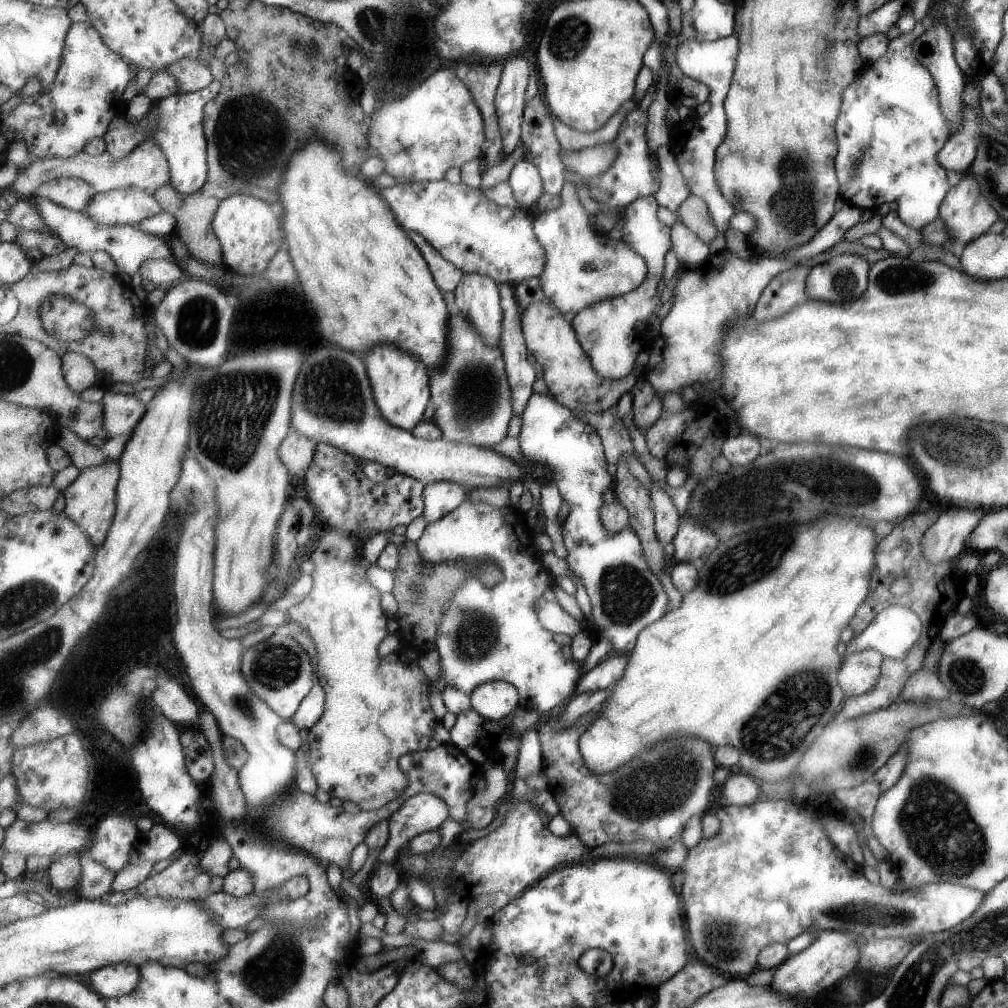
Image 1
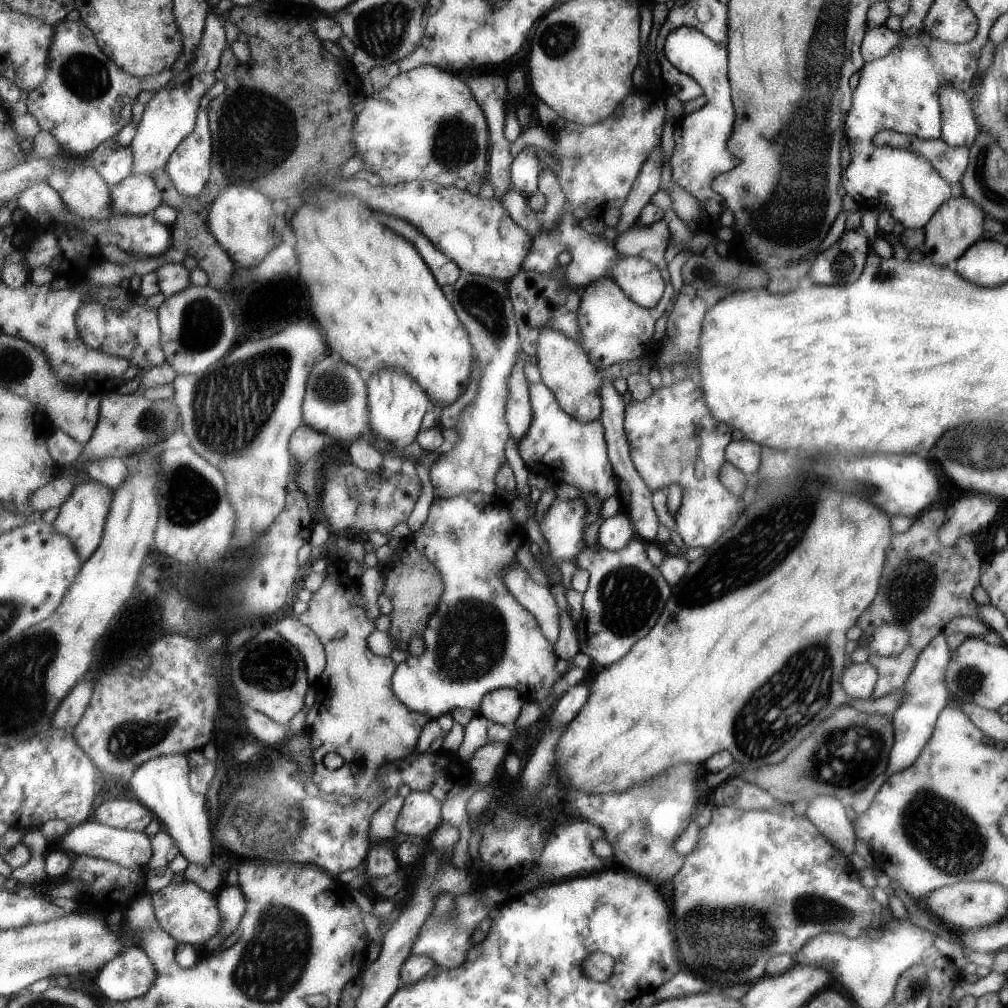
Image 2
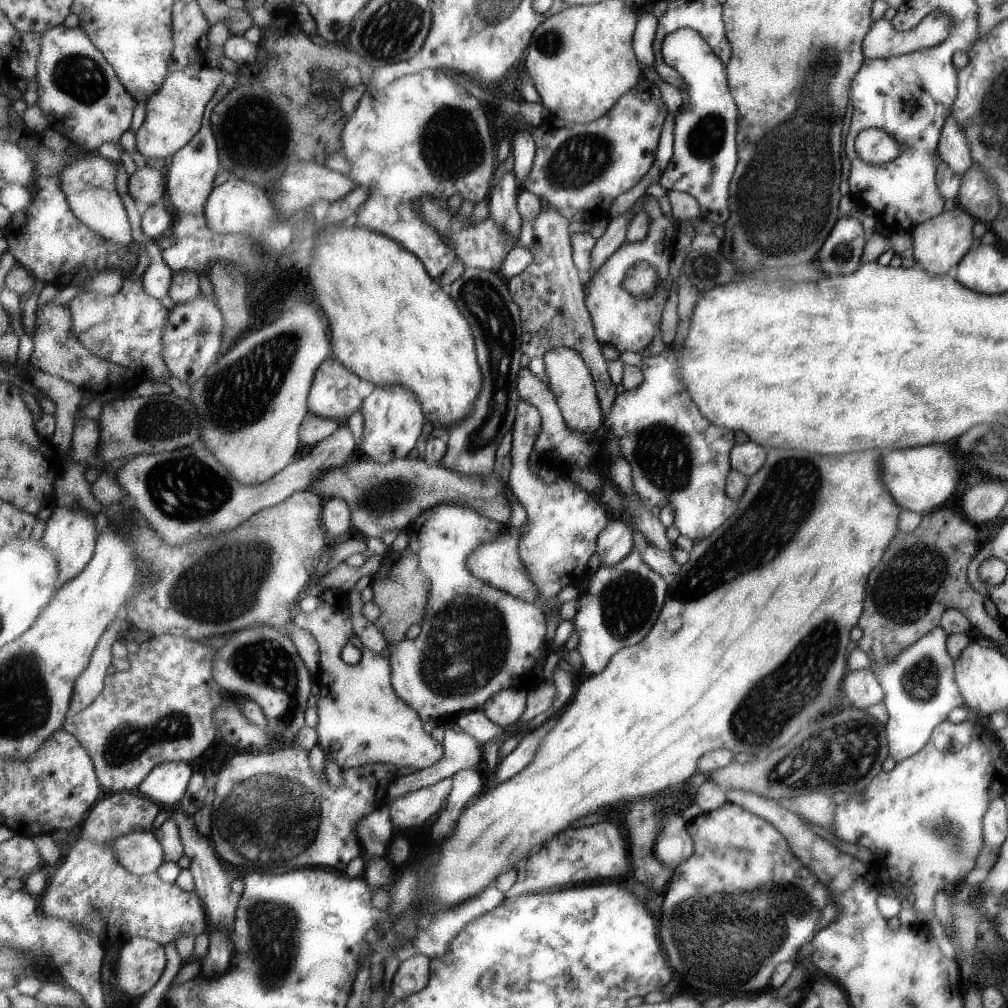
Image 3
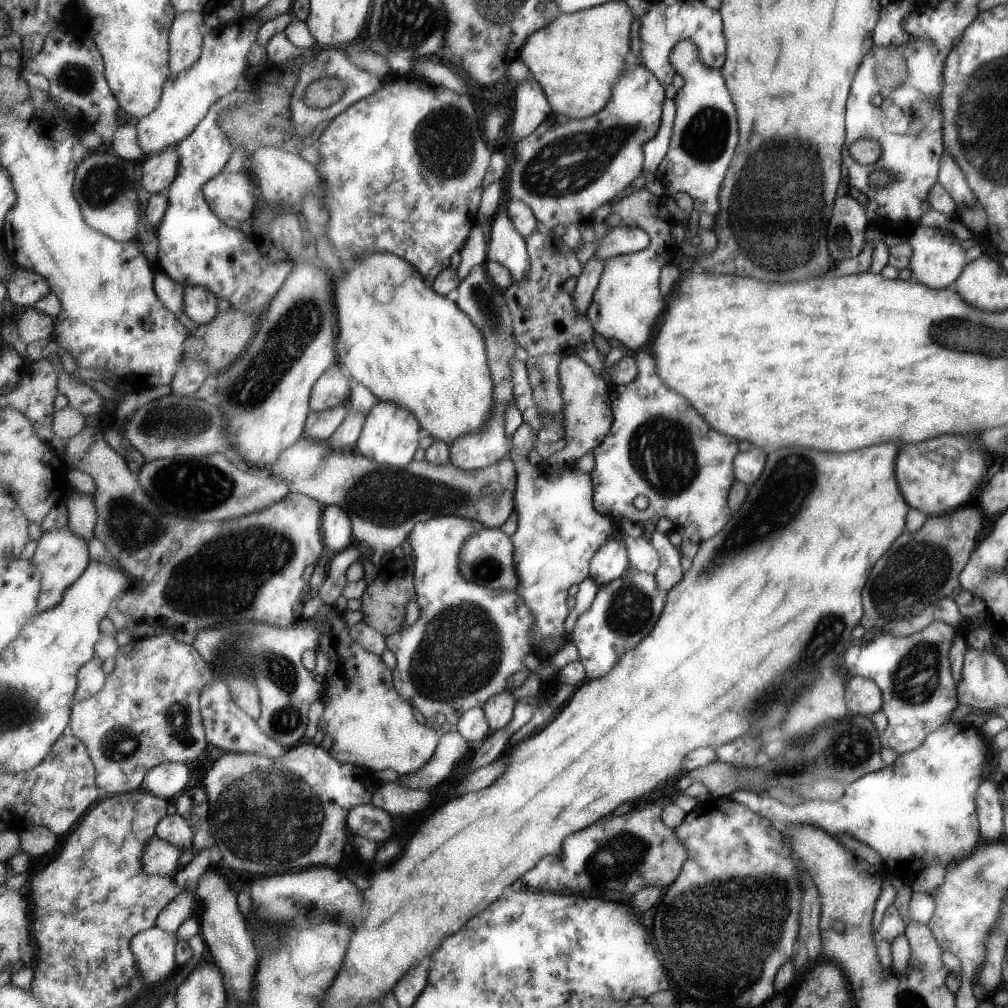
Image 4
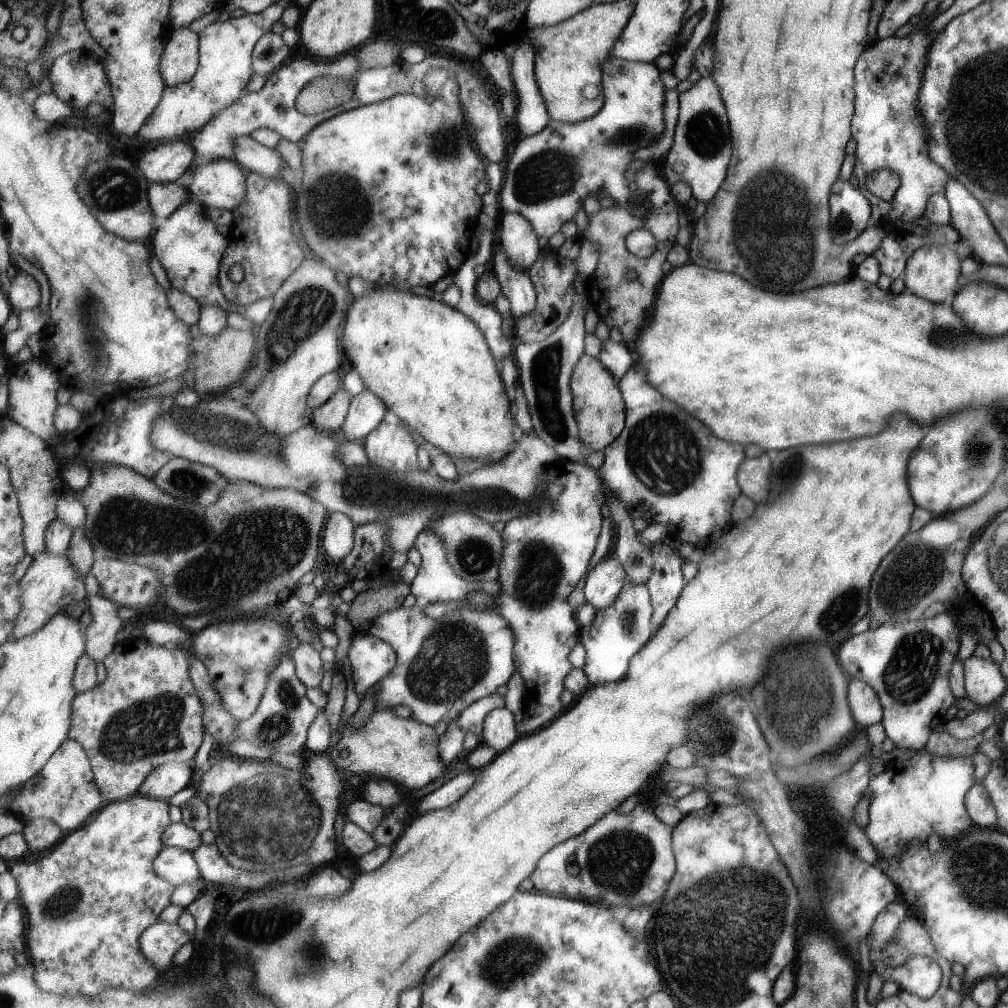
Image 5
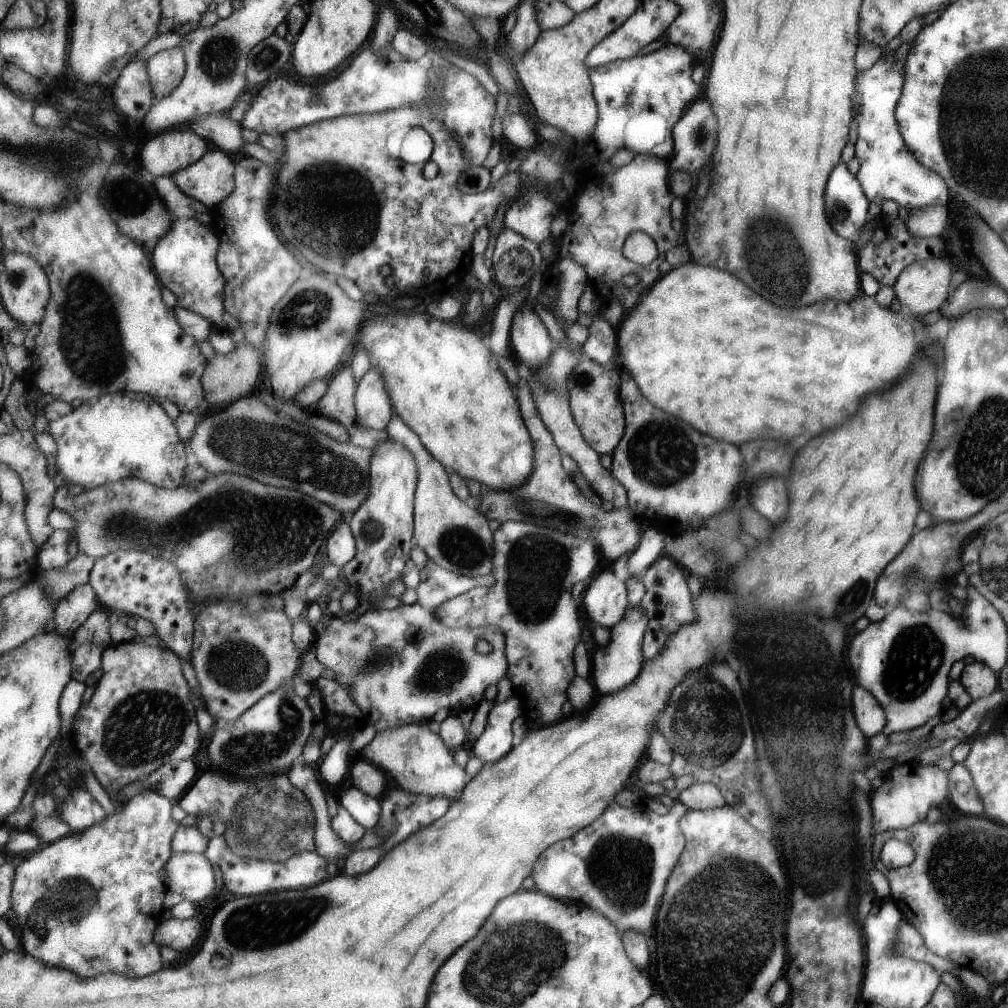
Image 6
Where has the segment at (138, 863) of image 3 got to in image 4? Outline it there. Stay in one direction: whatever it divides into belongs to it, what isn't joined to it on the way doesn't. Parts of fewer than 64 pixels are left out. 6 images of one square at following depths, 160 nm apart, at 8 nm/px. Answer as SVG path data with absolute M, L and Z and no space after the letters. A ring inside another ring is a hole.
M156 834L142 856L144 869L152 875L174 876L180 869L182 854L180 848Z

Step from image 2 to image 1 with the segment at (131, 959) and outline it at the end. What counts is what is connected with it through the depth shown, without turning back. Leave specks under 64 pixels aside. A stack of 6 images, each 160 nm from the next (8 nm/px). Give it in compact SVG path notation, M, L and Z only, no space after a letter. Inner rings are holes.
M131 963L112 964L86 977L93 990L106 999L133 992L142 979L140 967Z

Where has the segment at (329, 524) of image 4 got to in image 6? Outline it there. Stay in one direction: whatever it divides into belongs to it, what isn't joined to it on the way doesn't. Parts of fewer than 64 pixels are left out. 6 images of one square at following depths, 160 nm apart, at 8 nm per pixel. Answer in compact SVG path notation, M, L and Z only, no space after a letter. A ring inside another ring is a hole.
M347 515L330 534L326 542L326 554L337 567L345 566L357 554L357 543L350 525L352 516Z

